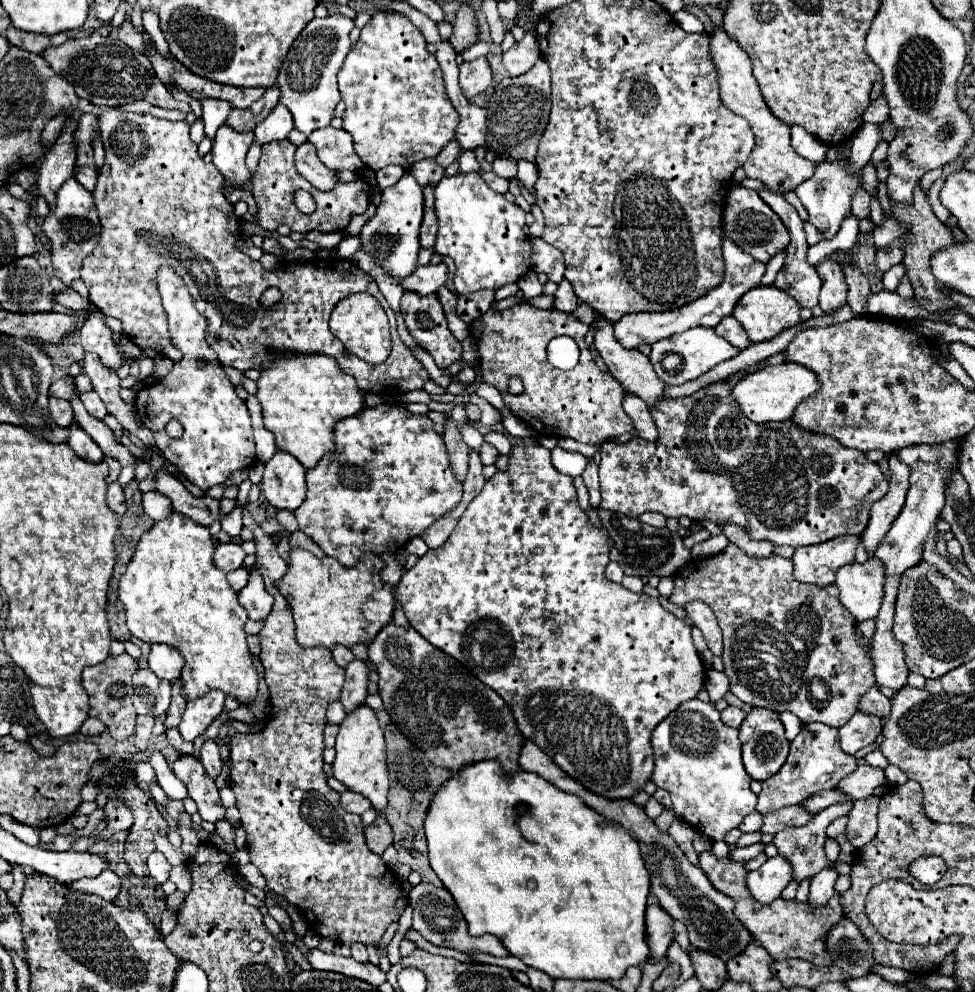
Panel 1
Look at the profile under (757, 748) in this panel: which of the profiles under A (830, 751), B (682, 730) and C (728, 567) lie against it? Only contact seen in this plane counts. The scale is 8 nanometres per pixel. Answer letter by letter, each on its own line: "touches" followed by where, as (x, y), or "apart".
A: touches (782, 765)
B: touches (741, 755)
C: touches (765, 708)

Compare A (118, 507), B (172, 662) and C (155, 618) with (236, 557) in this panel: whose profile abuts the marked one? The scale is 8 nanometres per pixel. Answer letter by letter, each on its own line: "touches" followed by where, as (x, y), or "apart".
A: apart
B: apart
C: touches (214, 564)

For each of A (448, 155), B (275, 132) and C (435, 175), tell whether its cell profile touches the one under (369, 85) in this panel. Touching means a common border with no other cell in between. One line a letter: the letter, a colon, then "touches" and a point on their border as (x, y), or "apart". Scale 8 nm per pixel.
A: touches (442, 148)
B: apart
C: touches (419, 162)

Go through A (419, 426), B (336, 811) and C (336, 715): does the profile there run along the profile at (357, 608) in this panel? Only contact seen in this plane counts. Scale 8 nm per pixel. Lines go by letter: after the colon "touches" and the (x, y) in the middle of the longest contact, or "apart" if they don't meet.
A: touches (355, 563)
B: touches (291, 615)
C: apart

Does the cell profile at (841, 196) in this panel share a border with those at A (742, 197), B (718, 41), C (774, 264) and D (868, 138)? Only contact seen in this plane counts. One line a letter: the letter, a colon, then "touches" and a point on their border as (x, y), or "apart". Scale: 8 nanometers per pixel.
A: apart
B: touches (807, 179)
C: apart
D: touches (849, 161)

